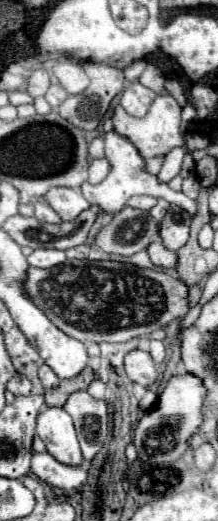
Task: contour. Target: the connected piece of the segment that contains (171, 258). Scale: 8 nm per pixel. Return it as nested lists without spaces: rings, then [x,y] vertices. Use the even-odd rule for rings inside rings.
[[[153,241],[149,247],[147,247],[147,253],[153,261],[155,267],[175,267],[177,265],[177,253],[175,251],[169,251],[161,241]]]

